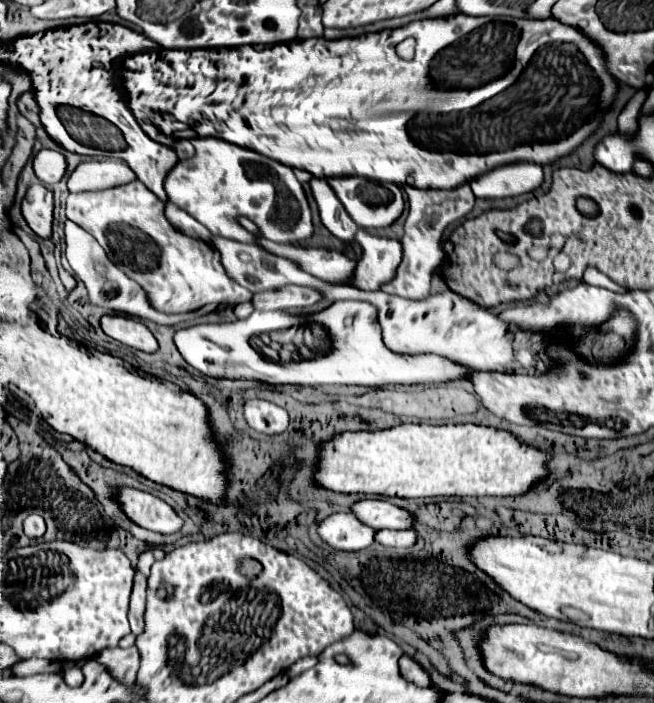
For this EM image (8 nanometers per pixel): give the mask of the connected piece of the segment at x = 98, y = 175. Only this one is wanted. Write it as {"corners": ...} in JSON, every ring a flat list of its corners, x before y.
{"corners":[[87,159,77,165,67,185,71,193,83,193,109,189,135,179,137,177,131,171,131,167,119,159]]}

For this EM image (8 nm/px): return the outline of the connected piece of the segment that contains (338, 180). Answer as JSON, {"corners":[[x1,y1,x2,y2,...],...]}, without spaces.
{"corners":[[331,177,327,181,357,225,363,225,369,229,381,227,381,225,391,225,403,213,401,187,395,183,379,183,379,181,369,181,365,177]]}

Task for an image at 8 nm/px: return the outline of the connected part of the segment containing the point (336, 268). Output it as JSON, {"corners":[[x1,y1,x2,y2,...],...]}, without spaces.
{"corners":[[239,217,239,223,251,233,255,233,255,237,257,237,255,243,259,243,259,247,269,249,269,253,289,257,305,273,309,273,309,275,313,275,321,281,342,284,347,283,353,275,353,267,355,267,357,261,347,259,341,252,319,249,319,247,299,247,299,245,273,243,273,241,267,241,259,233,259,229,255,229,255,224,246,217]]}

